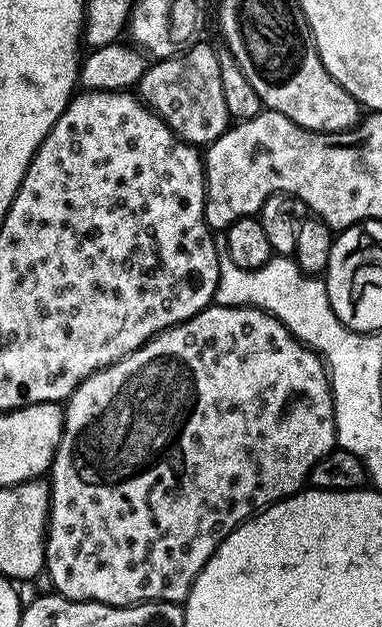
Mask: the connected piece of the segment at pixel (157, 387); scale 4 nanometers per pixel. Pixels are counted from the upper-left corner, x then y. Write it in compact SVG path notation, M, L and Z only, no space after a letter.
M213 304L207 310L198 312L192 318L186 318L179 322L177 326L169 326L161 334L153 334L151 340L146 345L140 346L134 352L130 352L122 360L111 362L108 366L103 366L100 370L95 370L89 374L79 386L71 391L72 399L68 406L63 407L64 411L64 431L60 433L60 443L56 445L56 454L52 458L50 467L50 509L48 512L48 522L46 525L46 569L53 580L53 591L63 598L69 598L75 602L101 602L107 606L134 606L138 602L175 602L183 603L192 591L192 583L200 575L200 569L212 559L212 553L220 547L220 543L235 530L245 520L253 514L261 511L273 502L279 502L288 498L291 494L299 494L305 489L308 482L308 474L332 450L337 449L334 400L332 399L332 385L329 382L329 373L321 359L317 357L311 349L303 345L294 344L294 339L282 323L257 306L221 306Z

